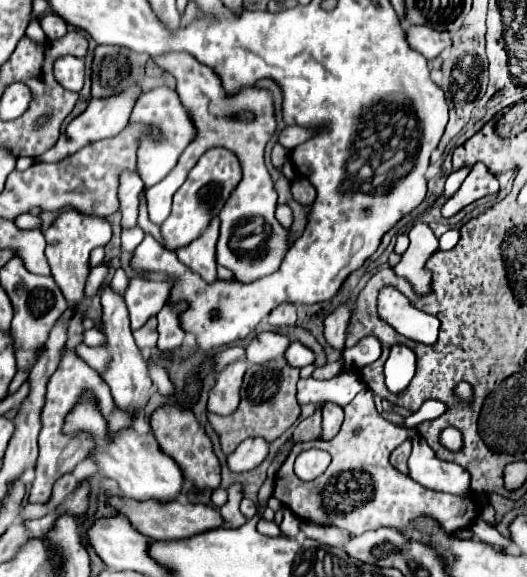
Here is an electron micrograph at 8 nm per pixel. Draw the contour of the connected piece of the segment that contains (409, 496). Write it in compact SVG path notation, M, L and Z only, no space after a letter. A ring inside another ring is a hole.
M363 388L343 410L345 422L333 440L325 444L295 444L291 456L279 468L273 496L283 506L291 508L301 520L311 520L317 524L335 524L353 536L381 526L403 530L409 528L409 524L423 514L435 518L445 530L449 530L449 534L459 528L471 526L471 522L479 514L479 508L473 498L455 498L453 494L427 490L391 466L391 452L405 440L413 438L412 428L403 428L387 422L377 412L373 404L373 394L367 392L367 388ZM309 448L319 448L331 454L331 464L313 482L305 482L293 472L293 462L297 454Z

